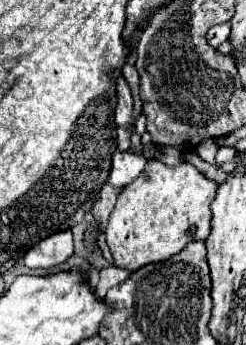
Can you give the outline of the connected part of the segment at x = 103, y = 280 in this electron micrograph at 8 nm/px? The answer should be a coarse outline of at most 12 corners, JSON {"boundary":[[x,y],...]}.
{"boundary":[[104,267],[98,273],[94,295],[104,299],[106,291],[122,279],[130,277],[128,271]]}

